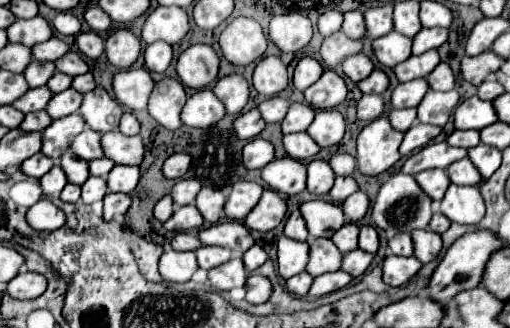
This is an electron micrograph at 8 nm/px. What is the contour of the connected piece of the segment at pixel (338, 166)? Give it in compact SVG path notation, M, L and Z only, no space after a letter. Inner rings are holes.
M335 153L331 155L329 165L335 175L351 175L355 169L355 159L349 153Z

